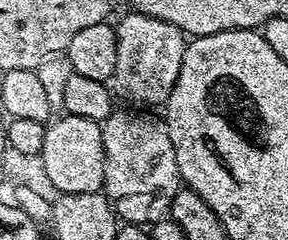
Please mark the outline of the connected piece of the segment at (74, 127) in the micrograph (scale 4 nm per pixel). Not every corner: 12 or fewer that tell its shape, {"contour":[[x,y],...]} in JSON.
{"contour":[[61,114],[41,158],[57,194],[104,189],[102,125]]}

